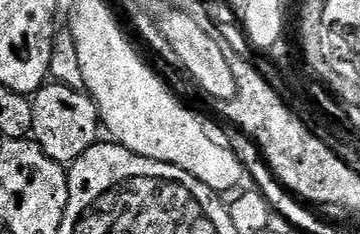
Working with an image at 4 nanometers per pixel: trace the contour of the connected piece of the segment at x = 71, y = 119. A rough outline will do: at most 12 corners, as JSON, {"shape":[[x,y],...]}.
{"shape":[[56,82],[32,97],[43,154],[74,164],[102,135],[88,92]]}

